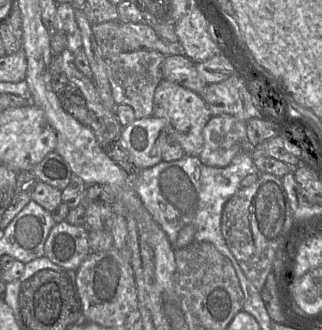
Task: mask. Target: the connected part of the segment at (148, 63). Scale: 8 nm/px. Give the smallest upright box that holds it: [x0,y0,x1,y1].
[105,49,166,119]

